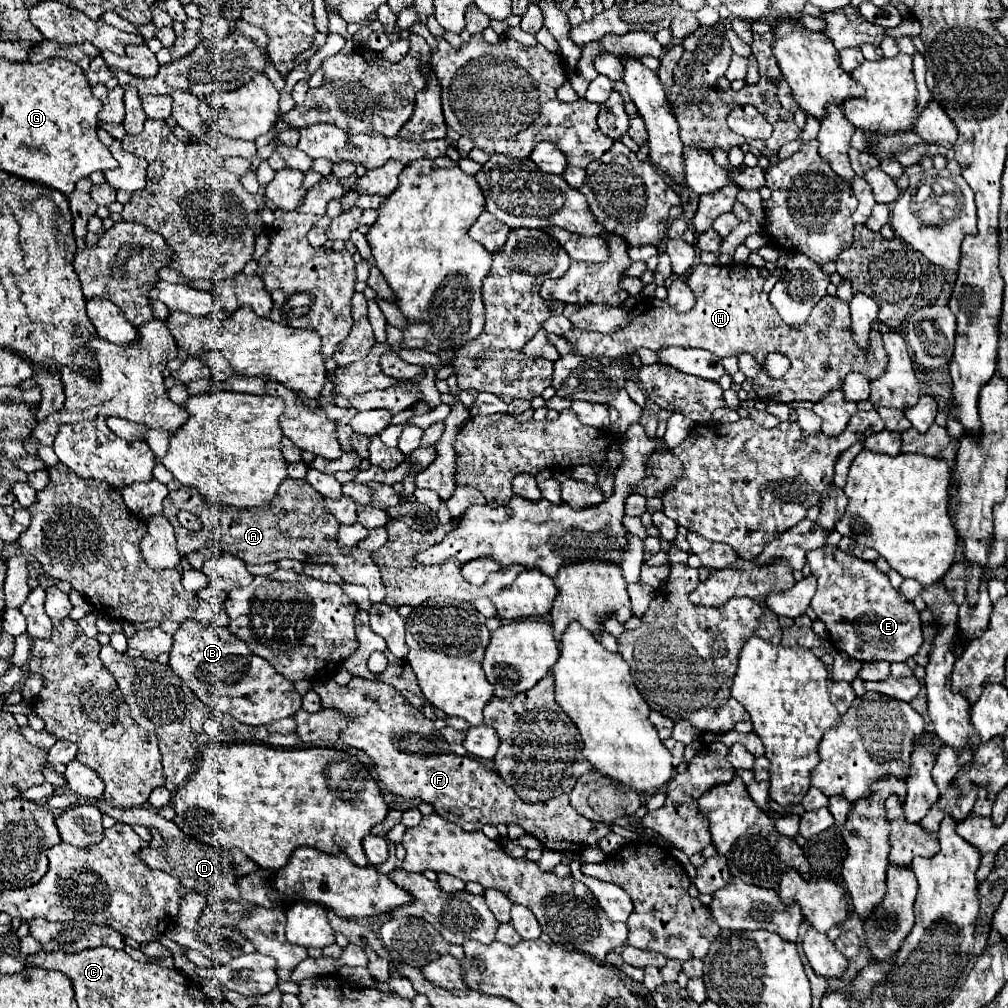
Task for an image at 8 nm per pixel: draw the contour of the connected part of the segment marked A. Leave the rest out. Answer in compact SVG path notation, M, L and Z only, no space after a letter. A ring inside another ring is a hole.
M288 477L280 485L276 497L270 503L260 505L256 509L236 509L220 503L210 503L196 491L196 487L180 487L178 491L170 491L164 499L162 515L174 527L180 555L190 555L192 551L198 551L202 547L212 547L214 551L232 553L240 557L244 563L270 563L288 557L298 559L302 563L340 565L340 577L346 583L368 587L372 603L380 603L386 597L380 571L374 565L368 551L362 551L358 547L346 555L338 551L338 521L326 509L324 497L316 489L312 489L306 479ZM178 511L190 511L192 515L196 515L202 521L202 529L190 533L190 529L178 523Z

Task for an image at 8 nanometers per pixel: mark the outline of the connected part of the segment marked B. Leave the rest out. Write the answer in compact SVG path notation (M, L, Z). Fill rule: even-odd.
M192 619L182 623L174 633L170 667L200 701L246 725L266 725L290 717L302 705L302 697L294 685L284 679L284 675L276 673L266 659L252 655L248 645L242 639L236 639L226 627L200 625Z

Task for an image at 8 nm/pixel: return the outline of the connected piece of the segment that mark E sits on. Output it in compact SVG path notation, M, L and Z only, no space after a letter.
M838 547L808 551L806 563L810 565L812 575L818 579L812 609L816 611L818 619L826 623L830 641L838 651L858 659L860 663L894 663L916 655L922 643L920 615L916 607L890 585L888 577L880 573L874 563L848 555Z

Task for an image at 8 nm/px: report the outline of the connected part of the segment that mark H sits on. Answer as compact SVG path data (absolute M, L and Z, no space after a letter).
M696 263L686 283L696 295L696 307L688 313L676 312L667 301L658 301L652 297L642 297L638 305L630 311L630 323L624 329L618 329L608 335L588 333L572 329L564 339L572 345L576 355L584 357L610 357L612 361L624 359L626 355L636 353L640 347L662 351L666 347L684 347L684 349L706 349L718 357L750 353L756 363L762 367L768 353L782 353L790 359L792 367L782 379L770 379L764 369L752 379L752 389L760 399L772 399L778 403L794 401L812 401L818 403L820 397L828 395L834 389L842 387L844 377L850 371L862 373L868 379L878 379L884 373L888 357L884 355L882 335L878 323L872 325L870 349L860 351L850 333L850 311L848 303L838 297L826 295L812 311L810 319L800 327L788 327L776 309L768 301L768 295L762 291L768 271L746 265L746 263L714 263L704 265Z

